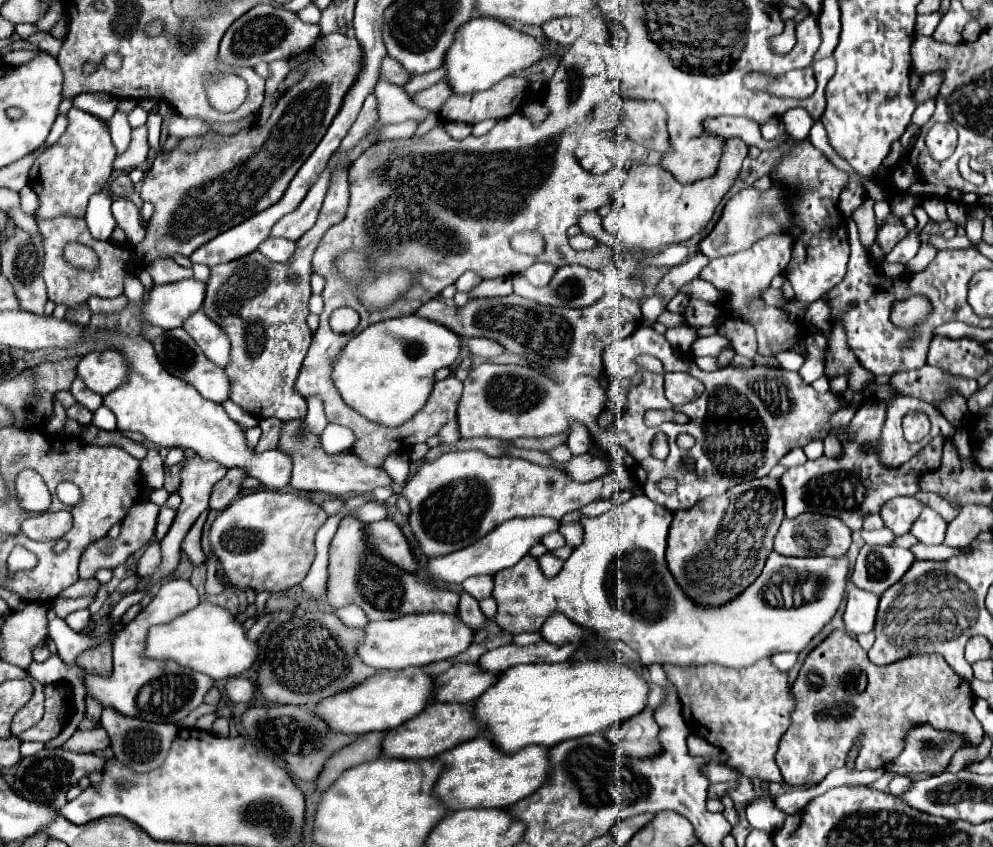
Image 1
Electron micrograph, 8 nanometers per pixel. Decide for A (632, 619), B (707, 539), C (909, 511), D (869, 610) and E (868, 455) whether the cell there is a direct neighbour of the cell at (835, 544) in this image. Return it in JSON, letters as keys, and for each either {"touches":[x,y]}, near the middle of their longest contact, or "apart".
{"A":{"touches":[808,556]},"B":{"touches":[775,534]},"C":"apart","D":"apart","E":{"touches":[823,515]}}

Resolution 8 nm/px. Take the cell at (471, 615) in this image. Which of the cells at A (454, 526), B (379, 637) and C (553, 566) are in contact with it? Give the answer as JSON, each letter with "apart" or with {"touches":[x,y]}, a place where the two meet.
{"A":"apart","B":{"touches":[465,623]},"C":"apart"}

